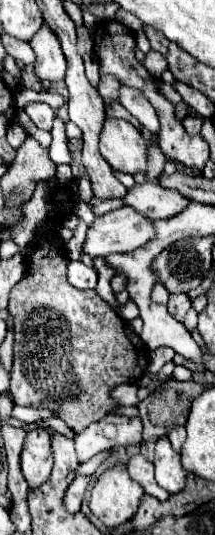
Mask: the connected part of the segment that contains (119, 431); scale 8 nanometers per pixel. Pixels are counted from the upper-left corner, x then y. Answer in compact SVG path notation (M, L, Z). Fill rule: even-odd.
M105 416L103 420L87 426L83 432L75 436L75 450L79 462L87 462L95 454L115 448L115 446L129 446L141 444L141 430L143 424L139 418L127 416Z

